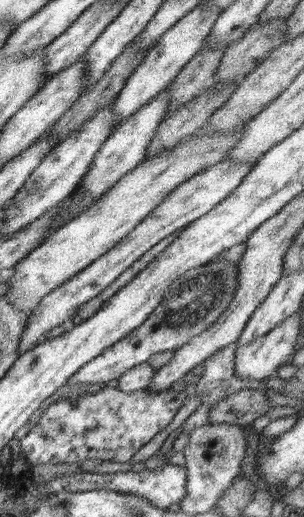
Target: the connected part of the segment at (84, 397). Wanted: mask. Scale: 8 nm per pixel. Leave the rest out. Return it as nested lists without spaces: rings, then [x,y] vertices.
[[[106,386],[95,393],[82,392],[74,401],[58,398],[19,440],[20,449],[31,468],[45,463],[80,464],[85,459],[130,462],[143,445],[172,423],[186,397],[187,391],[182,386],[164,390],[156,396],[150,396],[147,390],[126,393]]]

